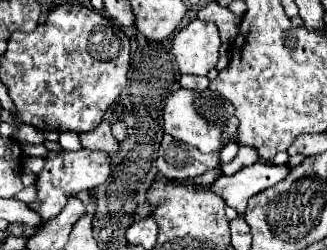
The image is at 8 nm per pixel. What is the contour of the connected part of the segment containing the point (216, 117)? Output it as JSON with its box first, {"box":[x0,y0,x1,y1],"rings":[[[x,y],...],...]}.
{"box":[164,89,236,153],"rings":[[[178,89],[164,101],[164,131],[178,141],[194,145],[200,153],[214,153],[226,145],[224,133],[228,133],[230,141],[236,139],[236,115],[232,105],[222,97],[216,97],[212,89]]]}

